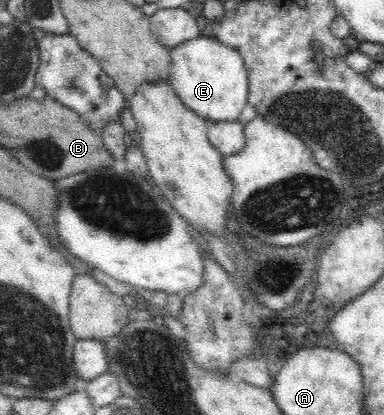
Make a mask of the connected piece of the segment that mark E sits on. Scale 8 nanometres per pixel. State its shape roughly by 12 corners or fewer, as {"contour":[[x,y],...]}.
{"contour":[[208,33],[170,49],[170,84],[197,116],[238,121],[242,55]]}

